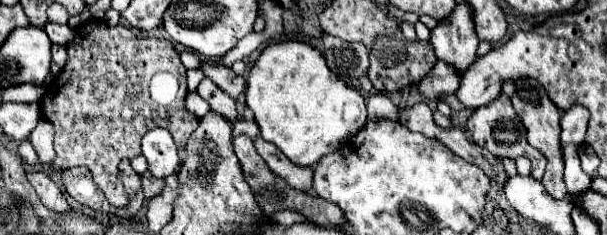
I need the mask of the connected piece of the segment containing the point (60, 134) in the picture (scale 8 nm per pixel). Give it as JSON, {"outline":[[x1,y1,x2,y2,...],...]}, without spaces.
{"outline":[[104,20,84,22,74,30,74,40,68,44,68,62,62,68,60,76,46,88,46,94,40,100,42,114,54,124,54,150,56,160,52,162,56,168,74,168,86,166,90,168,94,182,102,188,108,202,116,208,126,206,128,196,118,180,118,162,122,158,134,158,140,154,140,142,146,132,152,128,170,130,178,150,186,148,190,134,198,126,198,118,194,118,184,108,186,98,186,68,178,58,178,50,166,38,142,38,136,36,126,26,110,28]]}

